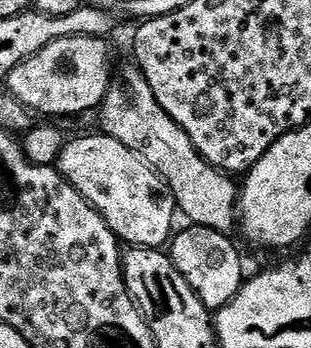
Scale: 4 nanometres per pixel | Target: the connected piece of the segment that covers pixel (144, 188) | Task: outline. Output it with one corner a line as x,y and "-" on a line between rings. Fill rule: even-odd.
104,134
70,139
57,157
56,169
107,222
122,245
164,249
174,235
177,203
157,171
123,142

